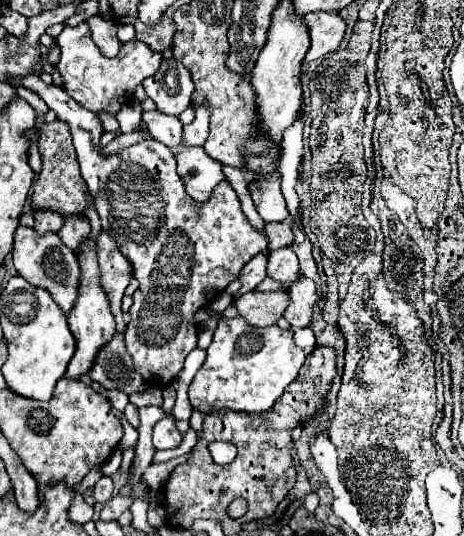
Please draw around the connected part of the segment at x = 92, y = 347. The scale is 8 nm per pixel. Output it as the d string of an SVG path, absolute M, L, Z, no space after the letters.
M87 240L83 246L83 254L79 254L79 264L81 264L81 286L79 286L79 298L75 300L75 308L67 316L69 330L75 336L77 350L67 366L65 378L69 380L79 380L83 374L87 374L97 358L97 352L115 336L115 318L109 310L109 300L99 284L99 264L97 264L97 250L95 242Z

